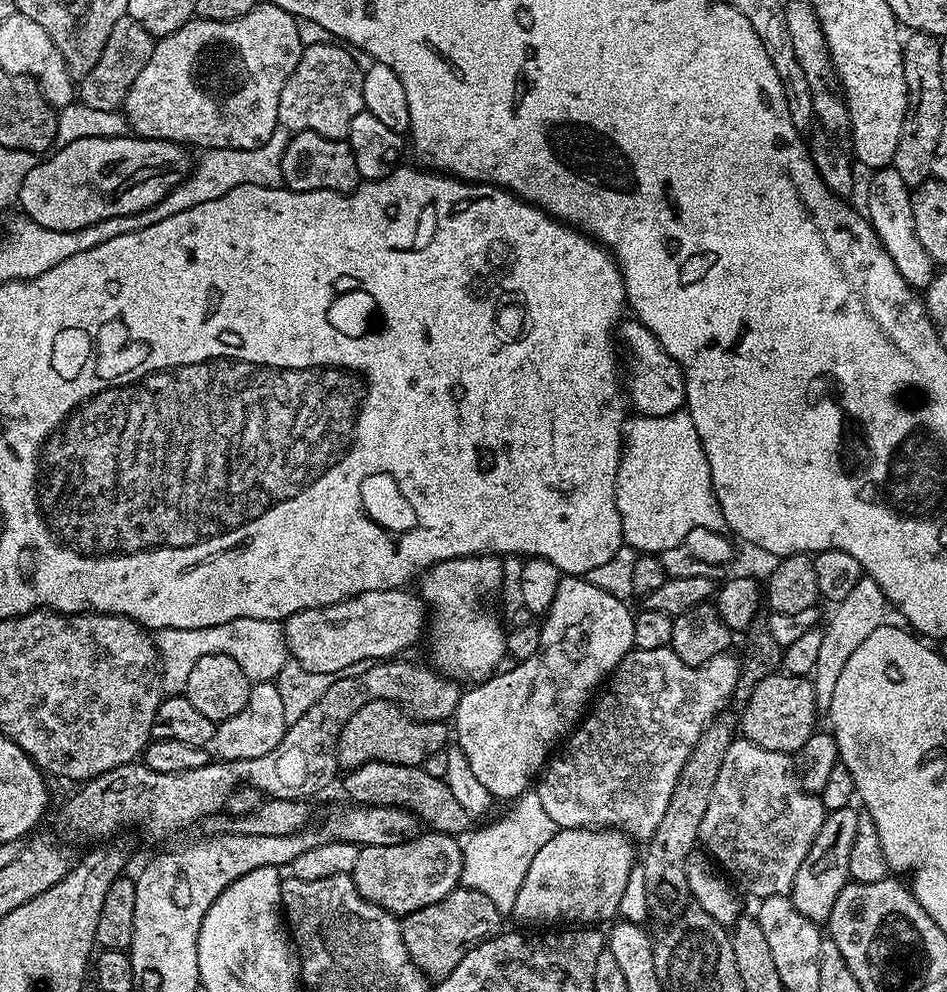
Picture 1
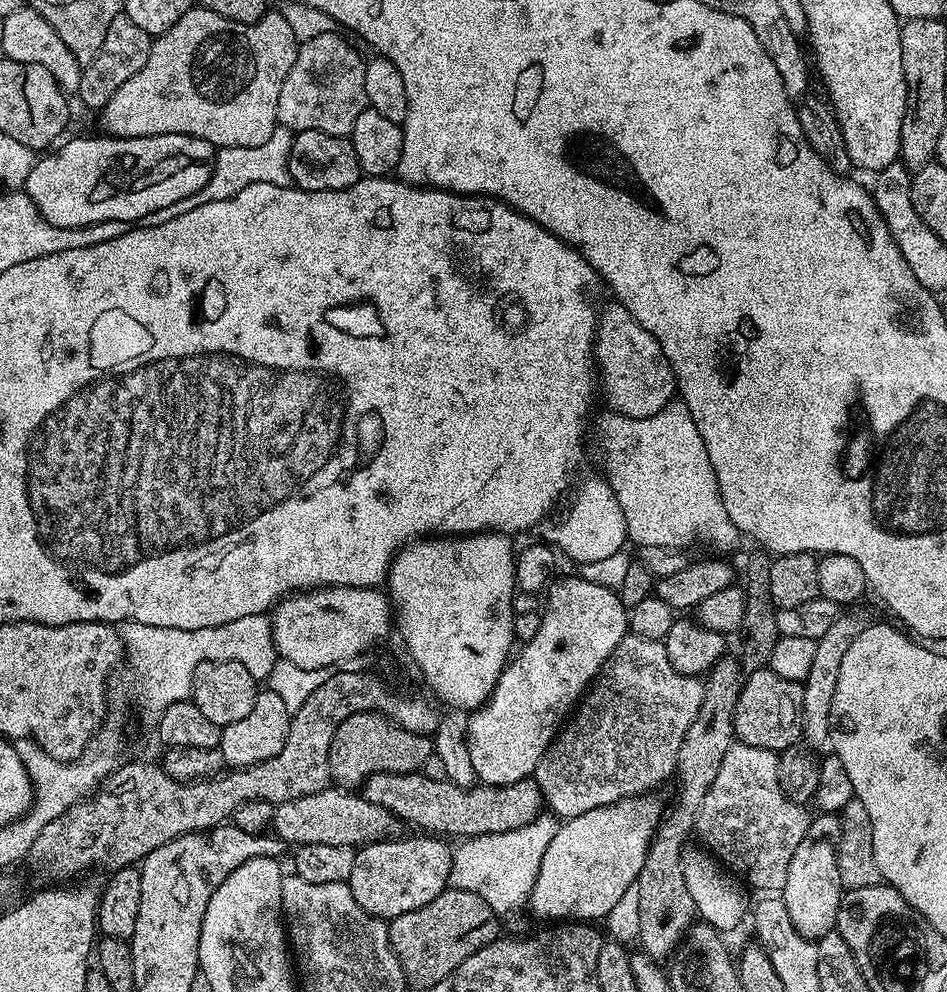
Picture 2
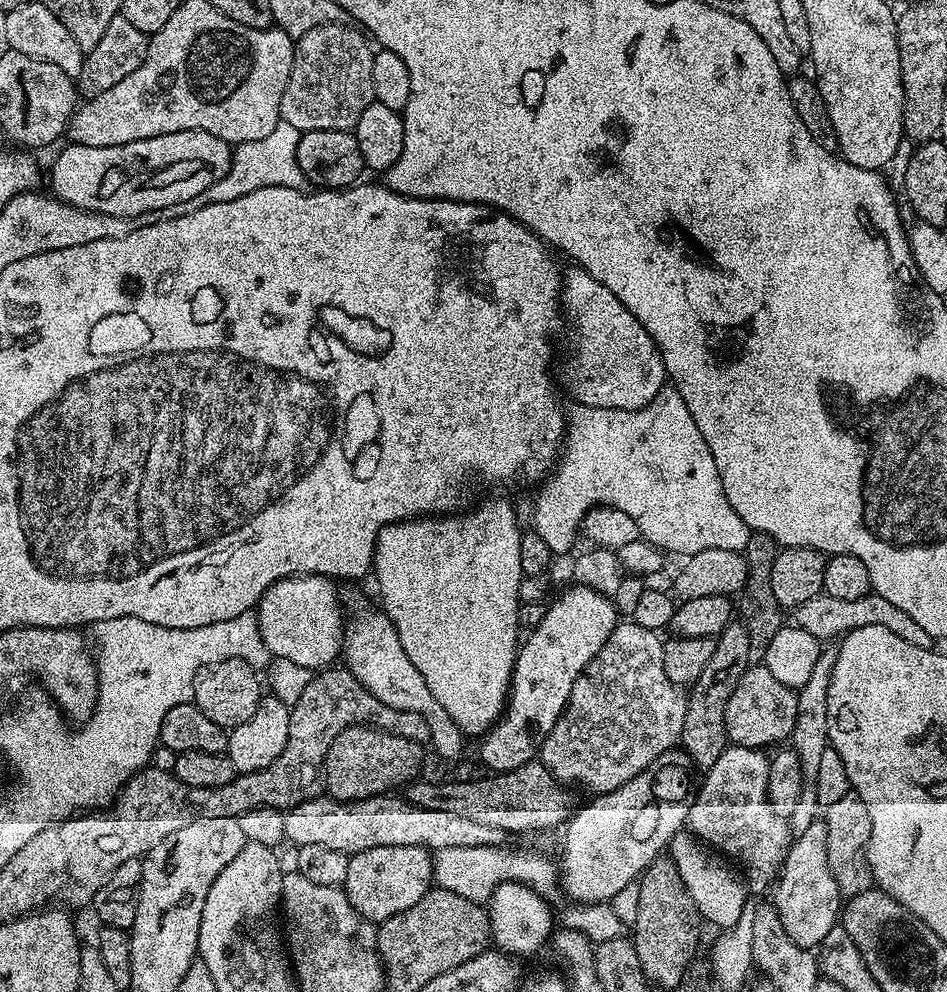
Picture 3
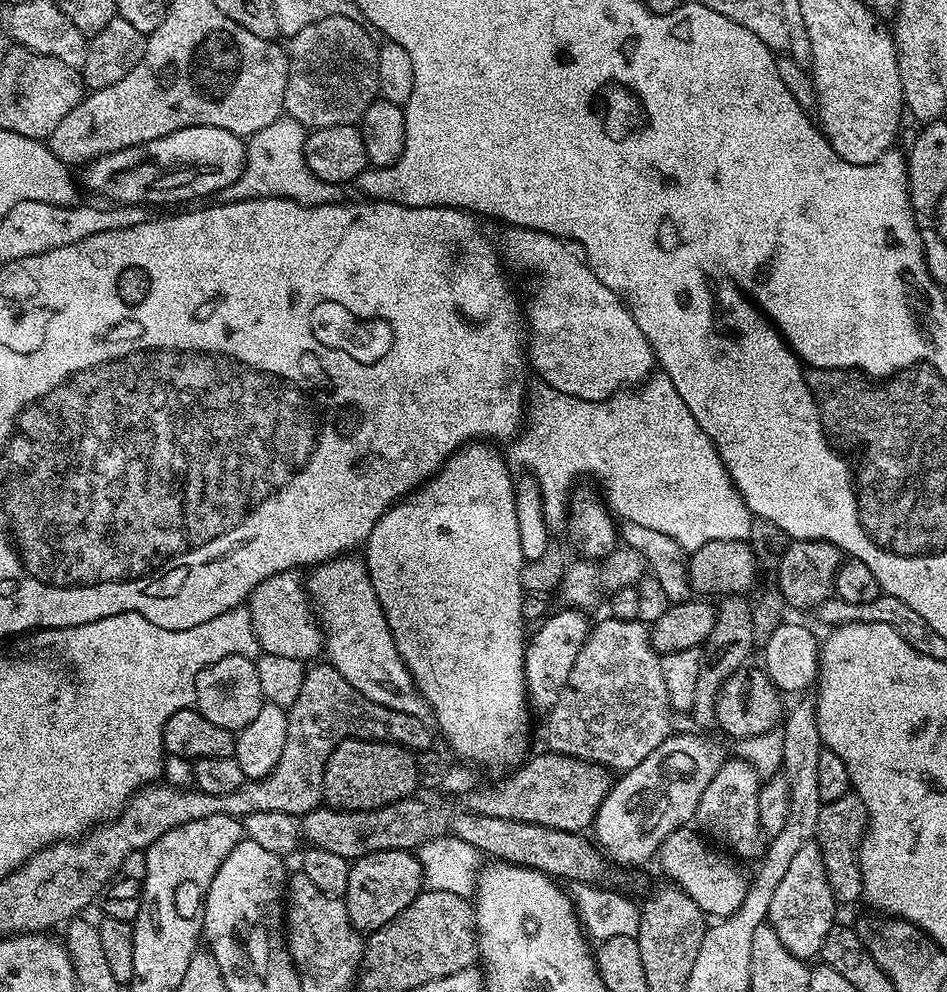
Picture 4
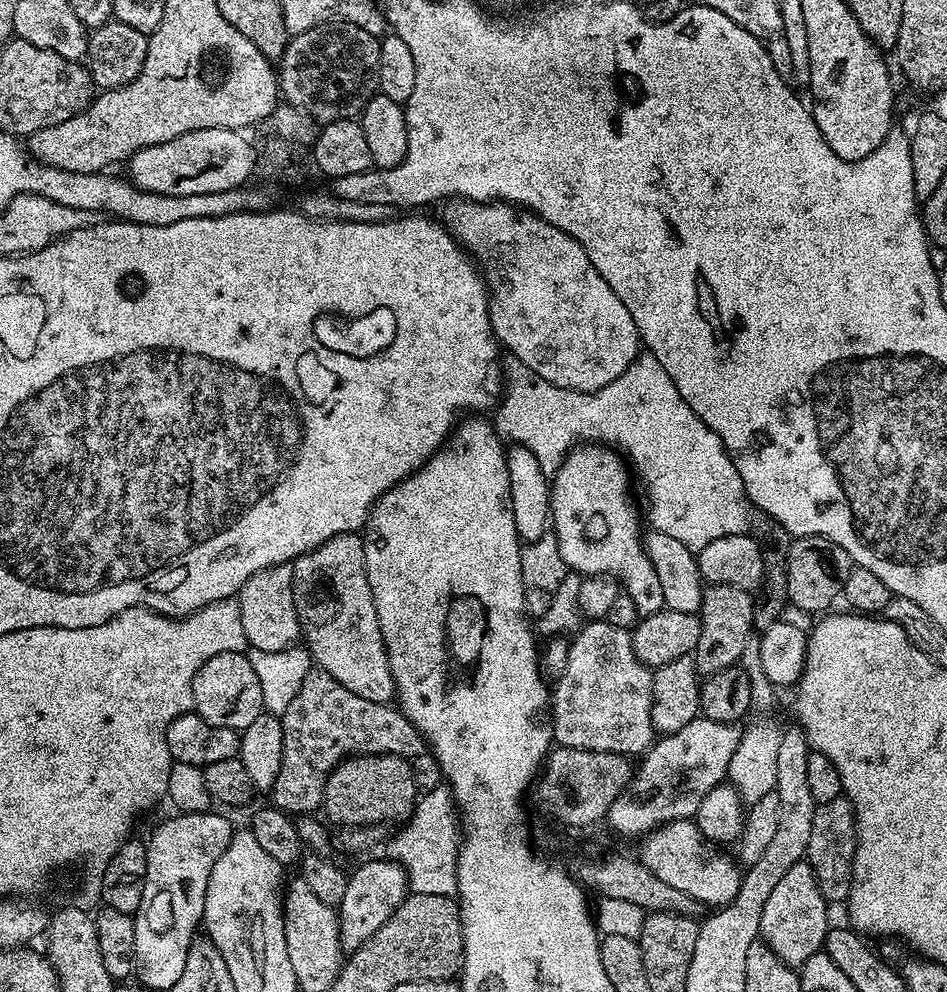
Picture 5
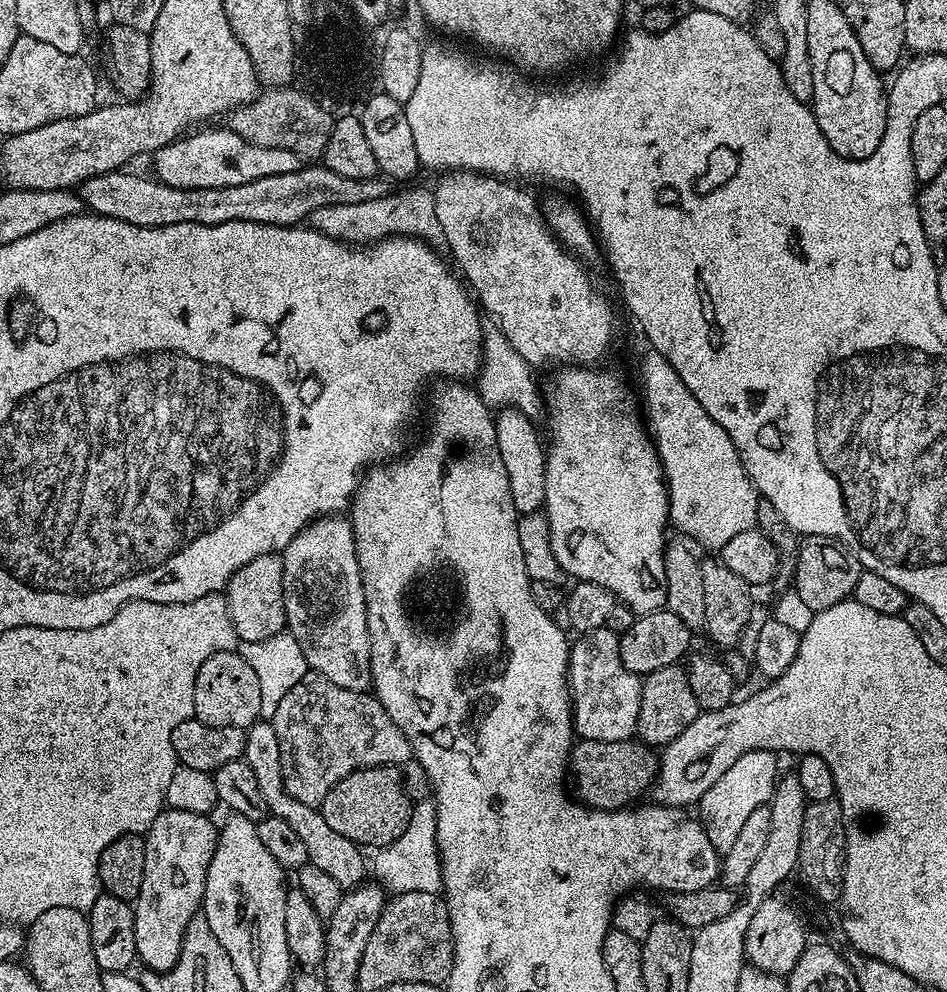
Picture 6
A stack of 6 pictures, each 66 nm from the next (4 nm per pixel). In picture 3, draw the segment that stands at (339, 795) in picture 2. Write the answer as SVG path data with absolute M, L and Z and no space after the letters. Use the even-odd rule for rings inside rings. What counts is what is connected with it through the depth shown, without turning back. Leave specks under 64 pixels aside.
M327 794L313 795L311 800L296 804L284 812L284 838L292 846L327 846L348 857L362 850L374 850L374 846L422 846L429 850L449 848L450 846L494 846L505 843L506 834L498 826L482 826L474 818L462 818L444 810L426 810L396 794L371 796L365 800L333 800Z

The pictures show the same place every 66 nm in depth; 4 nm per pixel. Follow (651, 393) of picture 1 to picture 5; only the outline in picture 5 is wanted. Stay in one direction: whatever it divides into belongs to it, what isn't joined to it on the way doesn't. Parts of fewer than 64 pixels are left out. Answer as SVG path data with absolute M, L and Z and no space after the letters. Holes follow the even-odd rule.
M453 198L447 201L443 205L443 208L444 216L442 215L442 223L444 227L452 233L457 244L472 257L476 267L480 269L480 275L484 277L490 297L488 301L488 313L490 314L490 322L492 323L492 332L495 334L497 341L507 351L508 348L512 351L509 353L515 359L520 360L526 366L530 366L530 370L534 370L534 374L539 374L540 377L546 378L546 382L562 386L564 389L572 388L577 392L596 392L602 386L609 385L610 382L614 382L622 374L626 374L628 367L636 361L637 356L642 351L640 335L634 326L634 318L630 318L630 310L626 310L622 298L618 298L618 294L614 294L614 290L610 290L610 282L606 282L606 278L602 278L602 274L598 274L598 270L594 270L594 266L590 262L586 250L574 237L562 230L558 230L554 226L550 226L542 217L535 216L530 211L517 211L511 204L501 204L499 202L479 204L476 200Z

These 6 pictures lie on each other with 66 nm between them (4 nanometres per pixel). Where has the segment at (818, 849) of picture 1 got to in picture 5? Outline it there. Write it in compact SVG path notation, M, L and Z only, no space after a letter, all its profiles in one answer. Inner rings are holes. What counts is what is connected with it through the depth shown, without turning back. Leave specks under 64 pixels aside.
M807 862L790 866L762 909L759 939L768 944L782 962L799 969L815 952L823 949L830 927L828 908L829 901L825 900L812 867Z

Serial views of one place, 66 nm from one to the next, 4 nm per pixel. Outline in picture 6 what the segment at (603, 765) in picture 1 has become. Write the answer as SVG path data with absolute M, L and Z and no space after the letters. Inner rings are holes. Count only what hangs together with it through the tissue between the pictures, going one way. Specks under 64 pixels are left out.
M603 627L577 635L568 650L568 694L572 702L572 727L581 740L622 742L636 736L638 710L642 702L642 680L622 666L619 635Z

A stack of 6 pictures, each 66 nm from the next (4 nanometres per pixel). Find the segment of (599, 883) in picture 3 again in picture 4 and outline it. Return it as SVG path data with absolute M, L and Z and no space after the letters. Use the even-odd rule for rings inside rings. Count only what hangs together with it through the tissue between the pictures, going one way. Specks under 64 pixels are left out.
M691 731L668 736L658 750L650 750L638 766L613 783L594 821L595 843L607 859L609 856L616 864L628 864L624 866L644 866L640 864L659 853L667 836L695 821L698 802L724 765L726 753L708 734Z

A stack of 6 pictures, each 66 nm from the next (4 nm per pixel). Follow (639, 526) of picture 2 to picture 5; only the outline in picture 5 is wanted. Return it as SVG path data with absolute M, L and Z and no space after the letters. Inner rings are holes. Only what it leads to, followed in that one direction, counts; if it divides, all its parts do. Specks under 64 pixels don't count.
M641 351L626 374L596 392L577 392L572 388L552 385L546 382L546 378L534 374L530 366L515 358L503 361L502 380L502 399L494 412L496 432L505 441L534 454L547 477L556 475L565 456L581 442L615 446L627 457L635 475L637 472L644 483L649 504L646 520L652 523L651 527L655 531L671 534L673 538L678 538L678 542L693 550L704 548L714 542L714 538L739 536L748 532L748 495L744 492L742 478L738 478L738 470L734 470L734 462L724 449L722 438L718 438L718 434L714 434L714 430L710 430L710 426L706 426L706 422L702 422L702 418L690 410L690 402L678 394L678 386L674 386L670 374L666 374L662 362L658 362L652 352Z

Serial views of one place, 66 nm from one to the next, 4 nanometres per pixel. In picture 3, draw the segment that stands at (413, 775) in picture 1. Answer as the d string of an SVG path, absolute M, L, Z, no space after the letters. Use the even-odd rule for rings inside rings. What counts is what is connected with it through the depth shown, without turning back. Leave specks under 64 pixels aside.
M529 762L509 772L484 775L488 776L481 780L449 778L443 784L417 779L407 785L406 799L419 808L444 810L462 818L474 818L474 822L482 822L482 826L498 826L505 834L559 829L573 815L574 805L568 797L569 789L555 780L544 764Z

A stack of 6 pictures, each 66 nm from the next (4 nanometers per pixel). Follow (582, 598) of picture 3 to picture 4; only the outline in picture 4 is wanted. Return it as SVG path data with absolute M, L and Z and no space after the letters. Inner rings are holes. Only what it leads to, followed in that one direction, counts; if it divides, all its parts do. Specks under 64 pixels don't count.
M561 607L559 611L553 611L533 636L531 633L524 650L524 687L528 690L528 703L541 714L558 702L558 694L562 694L566 678L570 678L570 666L574 666L574 658L578 658L578 650L582 650L590 631L590 620L581 609Z

